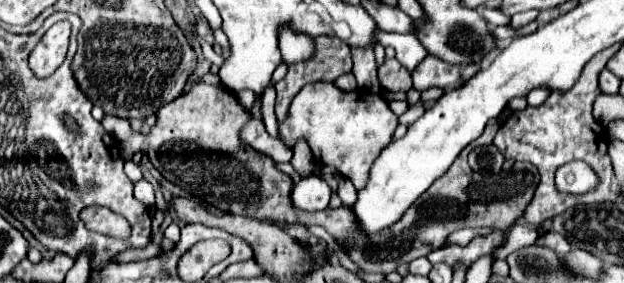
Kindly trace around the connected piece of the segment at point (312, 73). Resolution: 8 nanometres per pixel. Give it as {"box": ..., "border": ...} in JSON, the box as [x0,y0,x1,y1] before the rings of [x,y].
{"box":[275,37,353,121],"border":[[[314,37],[314,57],[310,57],[310,61],[300,61],[294,65],[288,65],[288,73],[282,81],[278,81],[276,91],[278,91],[278,98],[275,104],[275,114],[277,121],[282,121],[286,117],[286,109],[292,101],[292,97],[306,85],[306,83],[316,83],[316,81],[334,81],[344,73],[350,73],[353,63],[351,59],[351,48],[344,43],[338,41],[338,37]]]}

